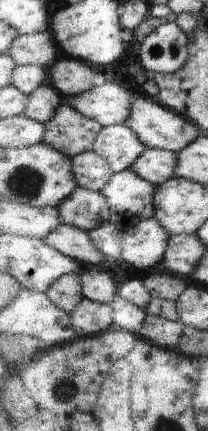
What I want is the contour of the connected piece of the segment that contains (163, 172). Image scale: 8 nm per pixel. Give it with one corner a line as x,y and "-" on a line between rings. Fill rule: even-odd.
148,147
146,153
134,164
133,170
160,187
177,177
180,161
179,154
170,150

